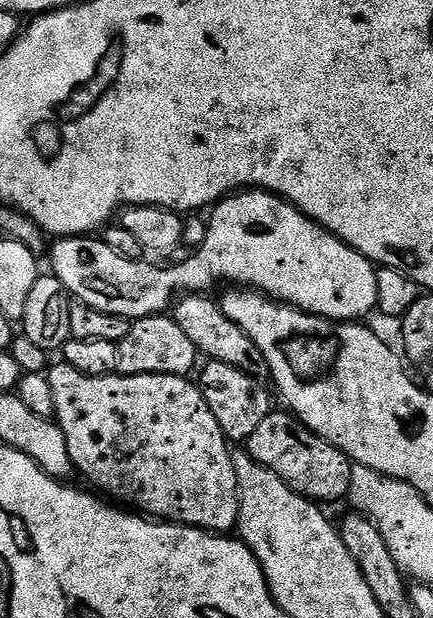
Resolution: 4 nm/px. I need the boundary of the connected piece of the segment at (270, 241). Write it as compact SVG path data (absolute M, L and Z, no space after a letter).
M245 188L221 198L211 207L210 214L212 218L207 219L205 242L194 250L191 255L193 258L177 266L151 266L148 260L127 258L114 252L114 248L110 248L99 237L77 236L53 241L51 273L62 280L75 301L84 302L90 308L110 316L133 320L165 313L177 296L212 292L219 282L261 291L277 302L294 306L308 314L316 314L320 318L331 318L334 322L364 320L371 310L377 309L377 267L373 262L350 248L335 234L328 233L324 227L306 217L297 206L285 202L277 194L259 188Z

